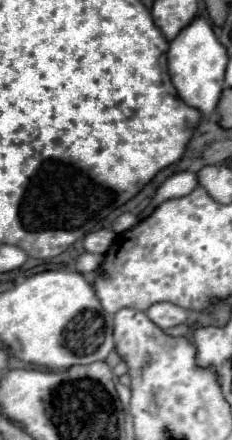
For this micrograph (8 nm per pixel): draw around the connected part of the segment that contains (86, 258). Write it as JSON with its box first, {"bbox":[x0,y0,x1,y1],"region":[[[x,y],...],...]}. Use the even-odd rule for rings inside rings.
{"bbox":[76,253,104,273],"region":[[[82,253],[78,259],[76,259],[76,269],[80,273],[90,273],[90,271],[96,271],[102,263],[104,255],[94,255],[94,253]]]}

